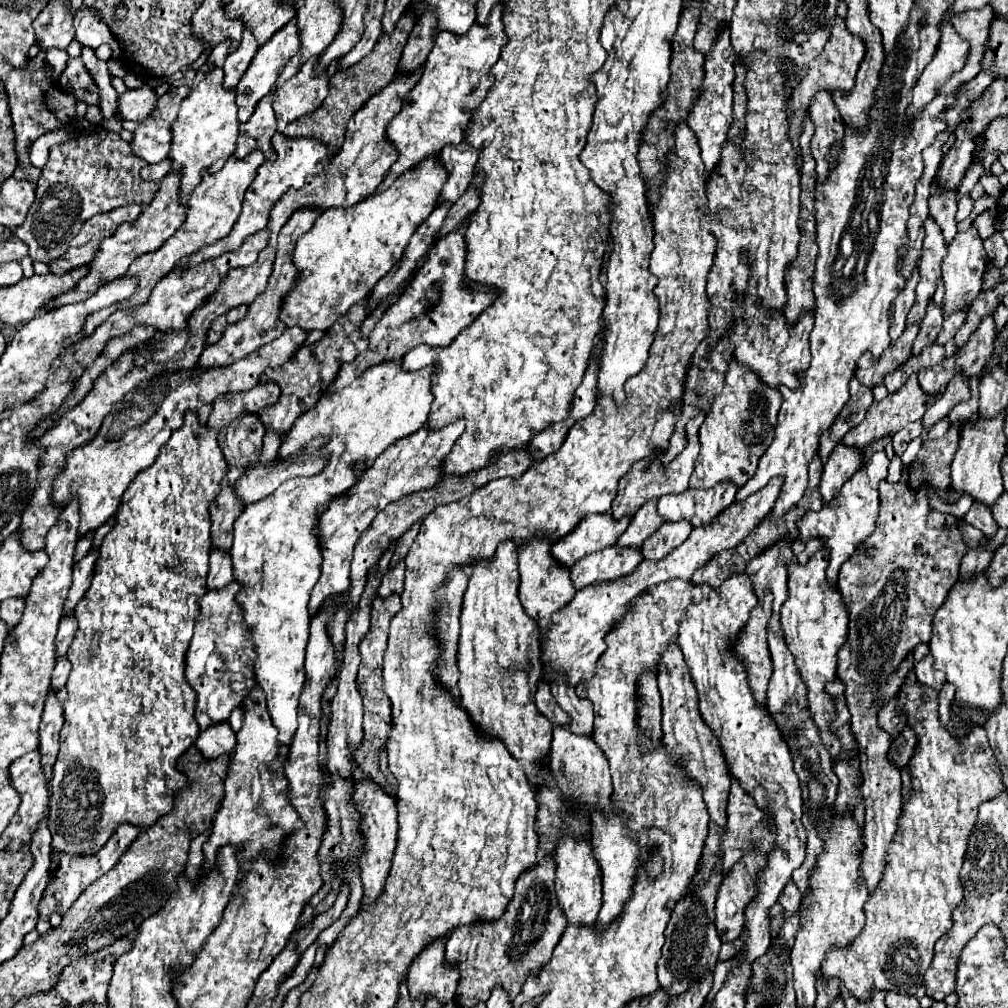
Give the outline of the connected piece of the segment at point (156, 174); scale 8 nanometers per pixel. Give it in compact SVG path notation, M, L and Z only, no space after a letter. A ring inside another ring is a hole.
M166 159L166 161L160 161L156 165L146 165L144 169L140 169L140 175L148 181L162 181L164 175L168 175L168 171L170 171L170 163Z

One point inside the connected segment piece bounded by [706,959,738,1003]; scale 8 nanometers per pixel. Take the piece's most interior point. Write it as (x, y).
(721, 968)

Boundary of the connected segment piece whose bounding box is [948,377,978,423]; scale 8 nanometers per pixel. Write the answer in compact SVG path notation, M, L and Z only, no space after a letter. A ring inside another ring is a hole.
M972 377L972 379L970 379L970 385L972 385L972 397L970 397L970 401L958 403L958 405L948 413L950 423L954 423L954 421L966 423L968 419L974 419L974 417L978 415L978 377Z

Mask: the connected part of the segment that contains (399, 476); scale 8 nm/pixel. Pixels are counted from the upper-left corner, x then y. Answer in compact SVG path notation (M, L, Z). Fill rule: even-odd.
M456 419L454 423L432 431L428 427L422 427L420 431L406 435L404 439L398 439L376 459L362 479L348 489L346 495L350 497L338 497L330 503L330 507L322 513L320 517L320 549L322 549L322 565L320 565L320 579L316 581L312 593L310 593L310 617L314 617L322 607L324 601L330 595L342 595L348 591L350 585L350 561L352 561L352 551L360 535L370 527L372 519L376 517L378 511L382 511L388 503L416 493L420 489L434 487L440 481L440 471L444 457L450 453L454 441L460 437L464 431L464 419Z

